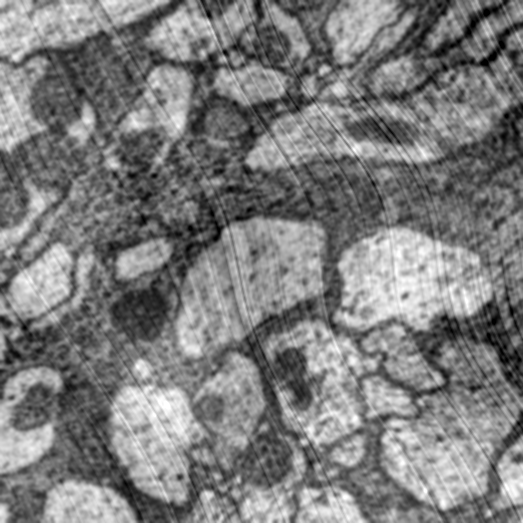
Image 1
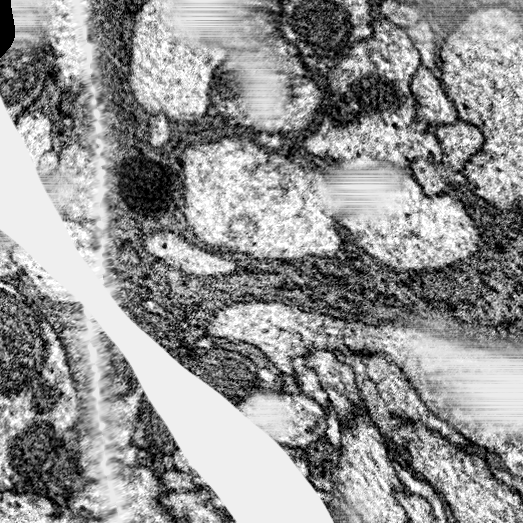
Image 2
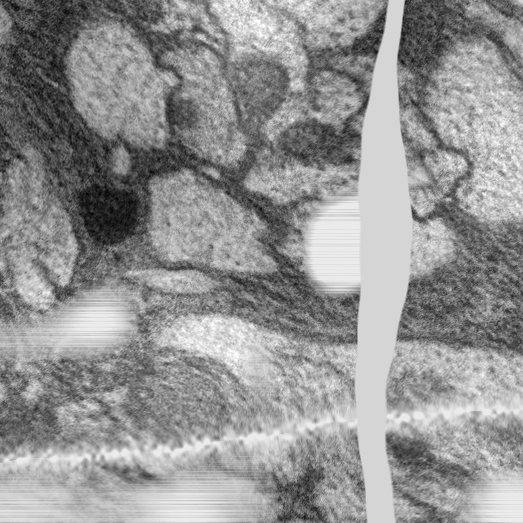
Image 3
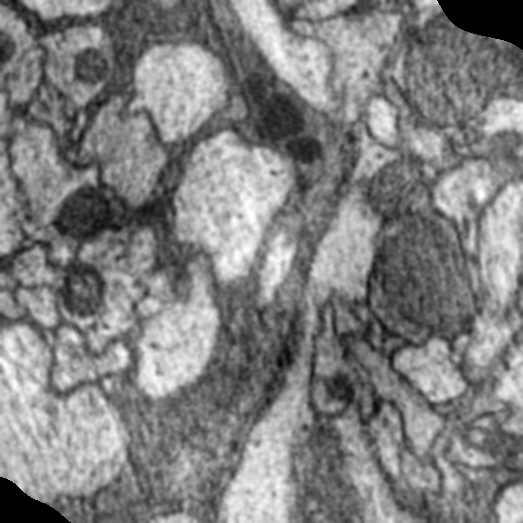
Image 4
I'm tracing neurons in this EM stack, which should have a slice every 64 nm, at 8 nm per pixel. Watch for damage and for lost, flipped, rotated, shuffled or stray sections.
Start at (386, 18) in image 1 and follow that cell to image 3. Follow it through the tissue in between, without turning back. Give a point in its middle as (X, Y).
(342, 473)

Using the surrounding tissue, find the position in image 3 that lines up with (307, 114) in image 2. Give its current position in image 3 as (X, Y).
(241, 158)

